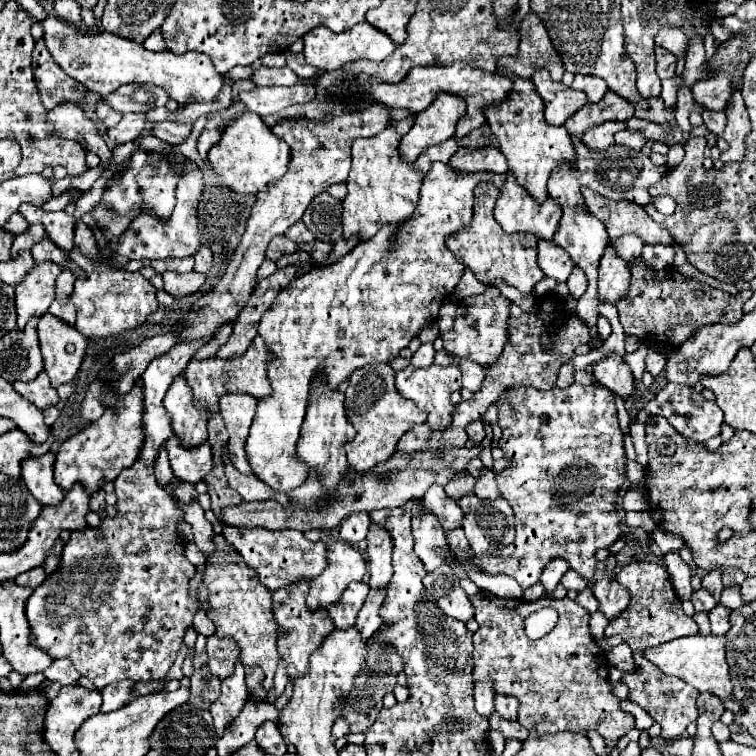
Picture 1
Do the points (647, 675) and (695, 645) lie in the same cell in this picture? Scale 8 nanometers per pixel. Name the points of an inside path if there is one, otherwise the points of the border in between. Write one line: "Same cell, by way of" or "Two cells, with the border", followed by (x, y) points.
Two cells, with the border (644, 657), (652, 665), (654, 665), (654, 667), (657, 667), (659, 670), (661, 670), (661, 672), (680, 678), (684, 683), (694, 686), (700, 693)

